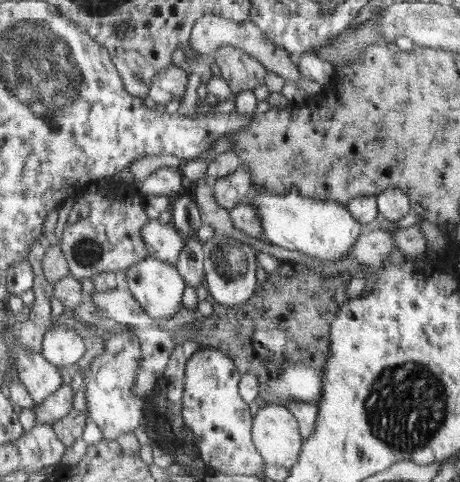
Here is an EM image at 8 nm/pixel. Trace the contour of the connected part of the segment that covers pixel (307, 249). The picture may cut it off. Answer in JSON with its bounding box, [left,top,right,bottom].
[251,189,367,262]

